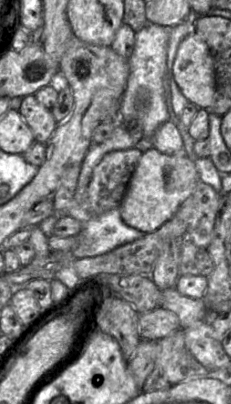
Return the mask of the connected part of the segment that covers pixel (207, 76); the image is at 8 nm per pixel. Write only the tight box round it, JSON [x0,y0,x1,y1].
[173,32,215,109]

